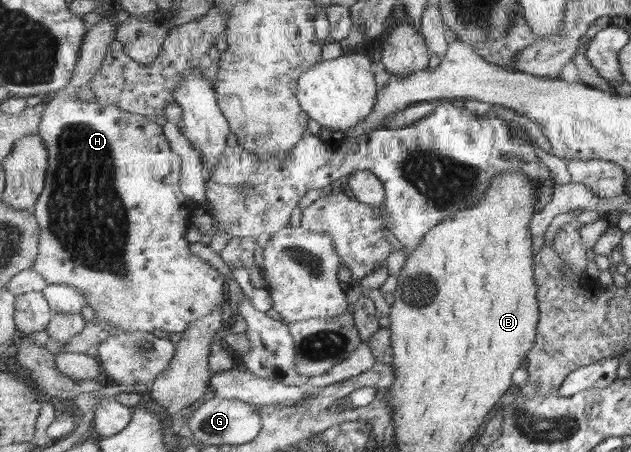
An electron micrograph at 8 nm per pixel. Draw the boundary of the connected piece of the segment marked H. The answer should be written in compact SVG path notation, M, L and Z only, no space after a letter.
M115 19L106 20L98 22L86 33L75 77L64 89L58 92L58 96L47 103L46 110L44 110L39 134L44 138L46 148L48 148L49 170L46 174L46 187L33 209L33 213L40 222L40 253L38 253L32 268L38 274L42 274L48 284L64 284L78 288L82 294L86 294L86 305L92 307L95 316L106 320L112 326L118 326L119 331L142 330L152 333L154 329L159 329L166 331L168 334L182 333L196 319L208 316L220 305L226 305L228 285L225 285L226 277L218 271L218 268L208 263L208 261L204 261L202 257L194 255L190 249L191 243L186 242L186 239L184 239L187 229L186 224L190 223L192 209L197 205L182 191L182 157L172 149L162 125L158 125L151 117L128 113L120 109L120 107L116 107L116 105L104 106L97 101L87 102L79 98L79 91L90 87L95 75L102 68L106 55L108 55L110 44L114 39L117 39L118 28L119 24Z

